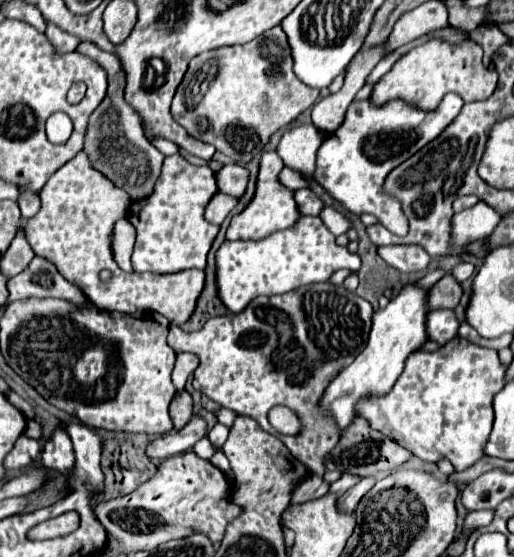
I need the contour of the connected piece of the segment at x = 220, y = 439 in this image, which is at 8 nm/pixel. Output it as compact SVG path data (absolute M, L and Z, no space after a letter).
M217 422L216 425L207 434L208 439L218 450L221 449L226 441L226 431L229 431L229 428Z

